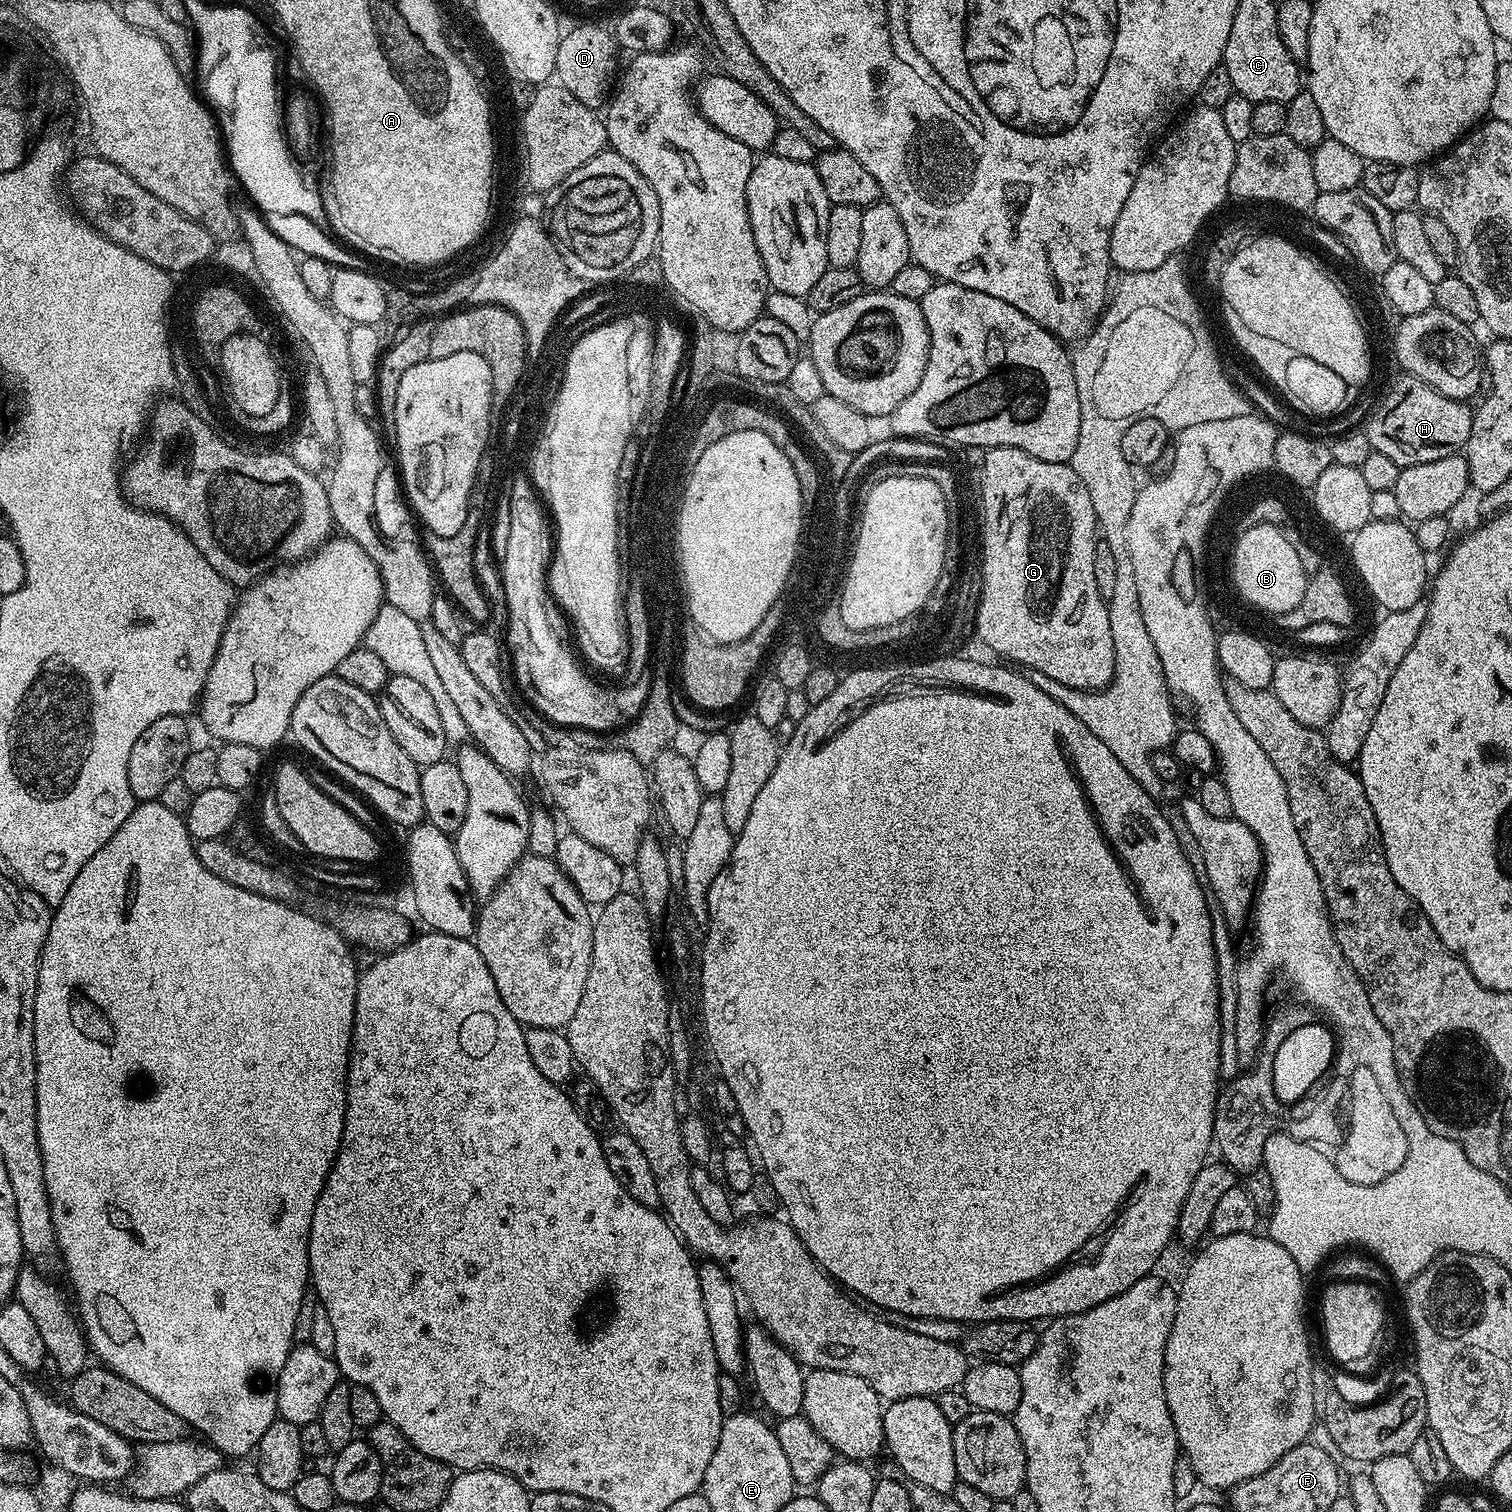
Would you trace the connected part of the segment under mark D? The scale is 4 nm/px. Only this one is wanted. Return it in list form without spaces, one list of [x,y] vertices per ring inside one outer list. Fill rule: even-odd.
[[[580,22],[573,33],[560,38],[558,53],[555,58],[555,77],[566,90],[574,94],[574,98],[578,98],[584,105],[595,108],[601,107],[604,102],[603,98],[601,100],[601,97],[609,93],[613,80],[617,75],[618,54],[620,55],[620,50],[616,43],[615,35],[609,29],[607,31],[596,24]]]

